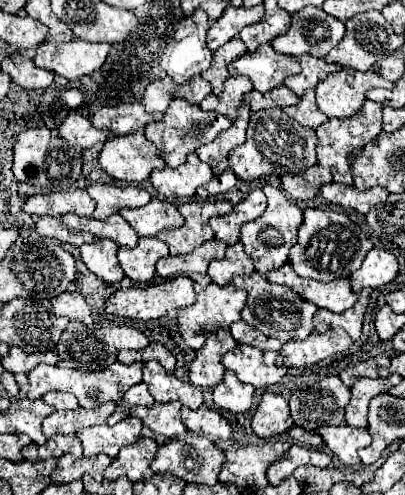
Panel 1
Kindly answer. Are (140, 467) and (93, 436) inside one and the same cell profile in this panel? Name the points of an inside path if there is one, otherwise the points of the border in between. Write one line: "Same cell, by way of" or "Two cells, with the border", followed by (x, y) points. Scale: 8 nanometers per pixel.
Two cells, with the border (113, 458), (117, 457), (118, 453), (124, 447), (132, 445), (132, 443), (138, 441), (138, 439), (141, 437)

